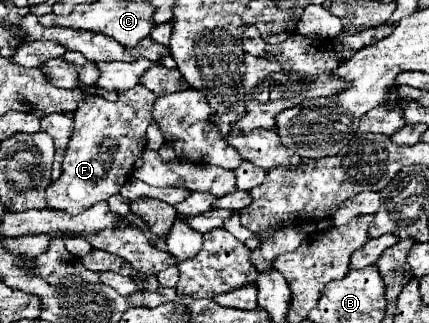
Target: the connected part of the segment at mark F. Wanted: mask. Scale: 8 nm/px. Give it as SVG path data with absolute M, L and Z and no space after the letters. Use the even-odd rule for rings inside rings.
M132 87L118 91L118 99L112 103L98 93L86 93L74 111L74 131L64 153L62 175L52 181L46 189L48 207L62 209L68 213L80 213L94 203L108 201L112 195L120 193L126 181L132 177L132 165L146 149L146 129L152 123L150 109L156 101L156 95L146 87ZM104 139L114 139L116 151L100 151Z

